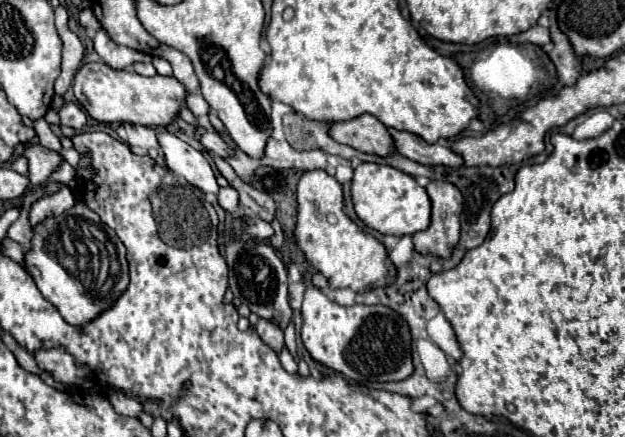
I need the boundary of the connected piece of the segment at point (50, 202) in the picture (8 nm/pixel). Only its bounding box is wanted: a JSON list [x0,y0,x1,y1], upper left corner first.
[29,187,75,227]

